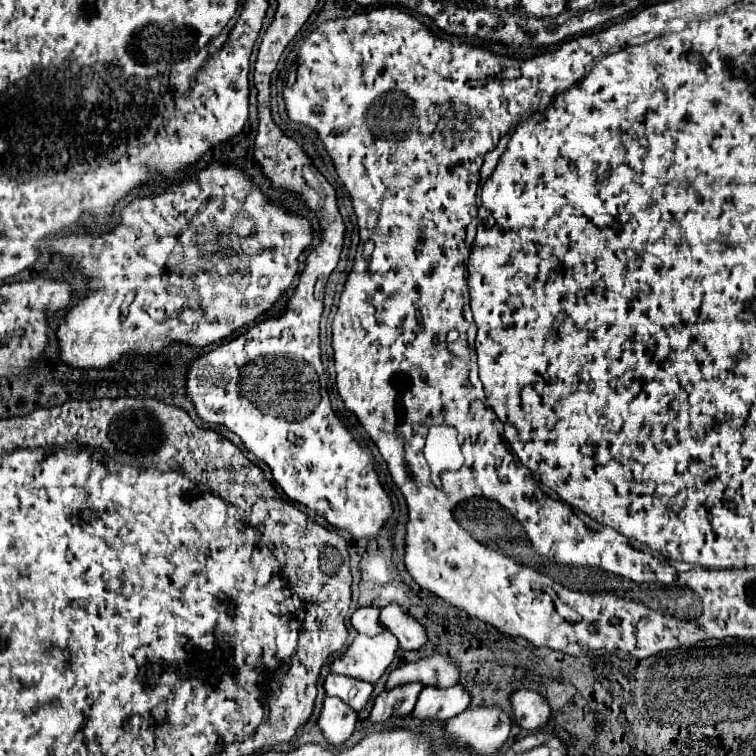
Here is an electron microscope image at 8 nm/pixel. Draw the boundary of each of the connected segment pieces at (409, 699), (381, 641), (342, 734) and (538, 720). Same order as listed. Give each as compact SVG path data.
M407 684L407 686L399 686L391 692L381 692L375 698L373 710L369 714L369 722L373 724L385 724L389 720L395 718L405 718L411 714L411 710L415 708L417 702L417 694L423 690L423 686L415 684Z
M381 632L375 638L359 634L347 652L333 660L331 674L341 674L377 684L397 652L395 636Z
M325 698L321 714L317 718L317 726L331 746L345 744L353 734L355 722L357 714L347 708L347 704L343 704L339 698Z
M515 690L509 702L513 708L513 718L521 728L533 730L547 724L549 704L541 694L533 690Z

